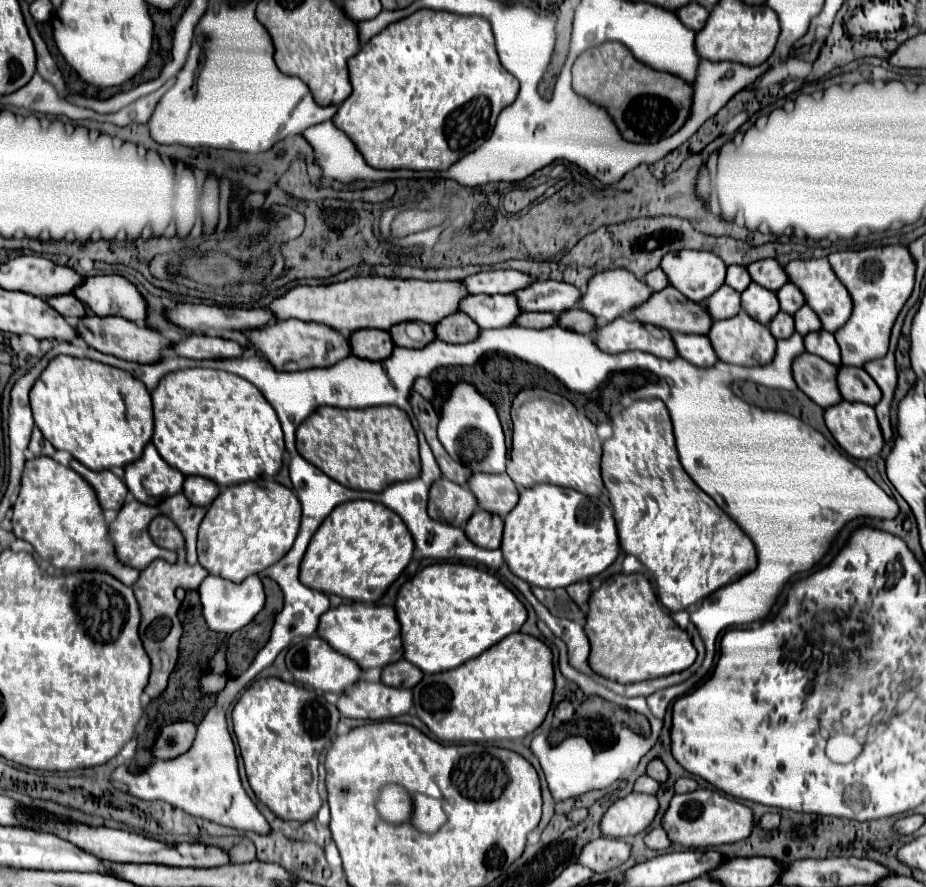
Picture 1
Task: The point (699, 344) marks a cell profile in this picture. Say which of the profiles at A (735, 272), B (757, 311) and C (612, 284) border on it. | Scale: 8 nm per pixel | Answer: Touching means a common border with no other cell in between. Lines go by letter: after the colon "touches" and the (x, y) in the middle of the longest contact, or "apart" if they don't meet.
A: apart
B: apart
C: apart

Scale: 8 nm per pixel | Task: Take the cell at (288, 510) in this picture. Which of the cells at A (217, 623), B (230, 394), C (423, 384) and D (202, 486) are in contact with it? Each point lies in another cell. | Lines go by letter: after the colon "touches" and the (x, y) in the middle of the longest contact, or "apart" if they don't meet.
A: touches (230, 579)
B: touches (247, 481)
C: apart
D: touches (214, 498)

